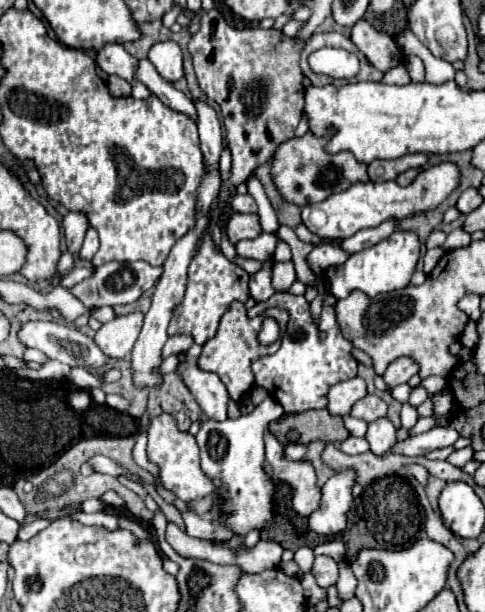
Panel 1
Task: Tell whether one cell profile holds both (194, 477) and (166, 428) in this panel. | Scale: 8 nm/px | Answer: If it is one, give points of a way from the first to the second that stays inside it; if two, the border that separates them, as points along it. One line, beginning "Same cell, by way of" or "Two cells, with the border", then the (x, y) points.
Same cell, by way of (174, 467)

